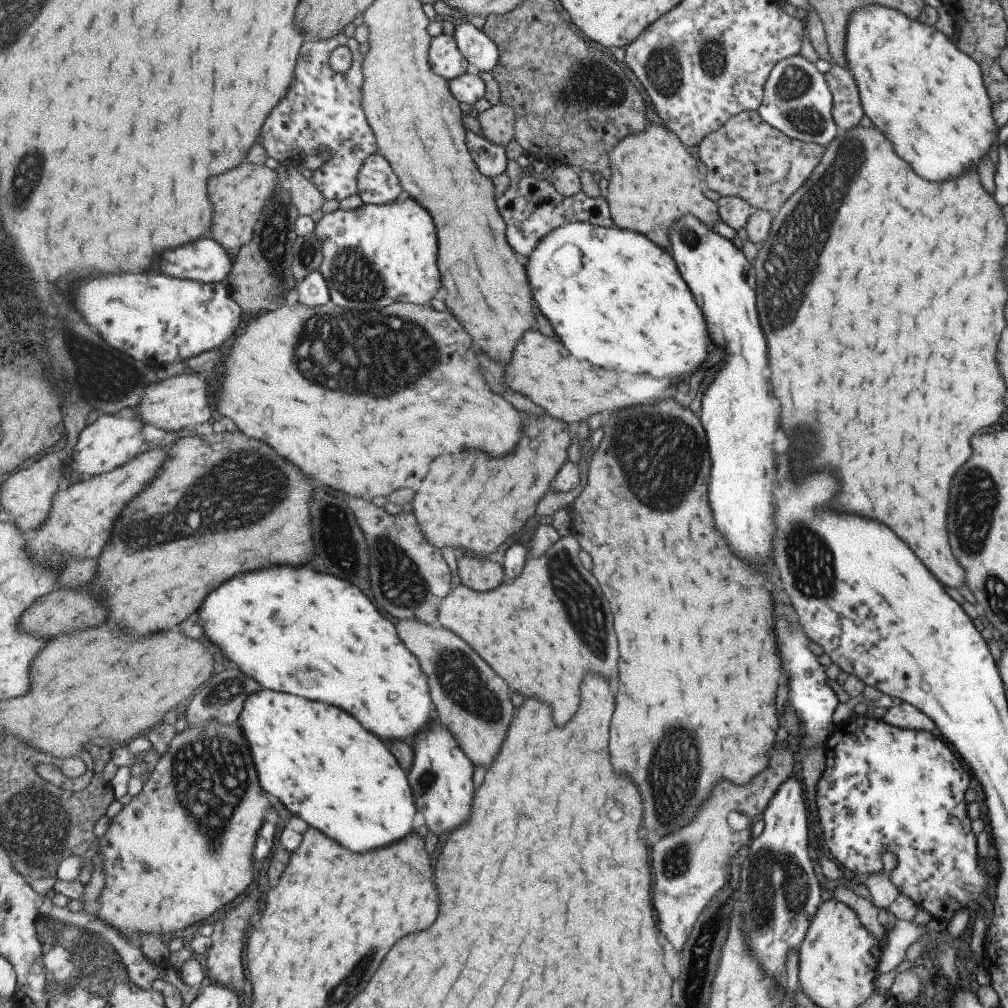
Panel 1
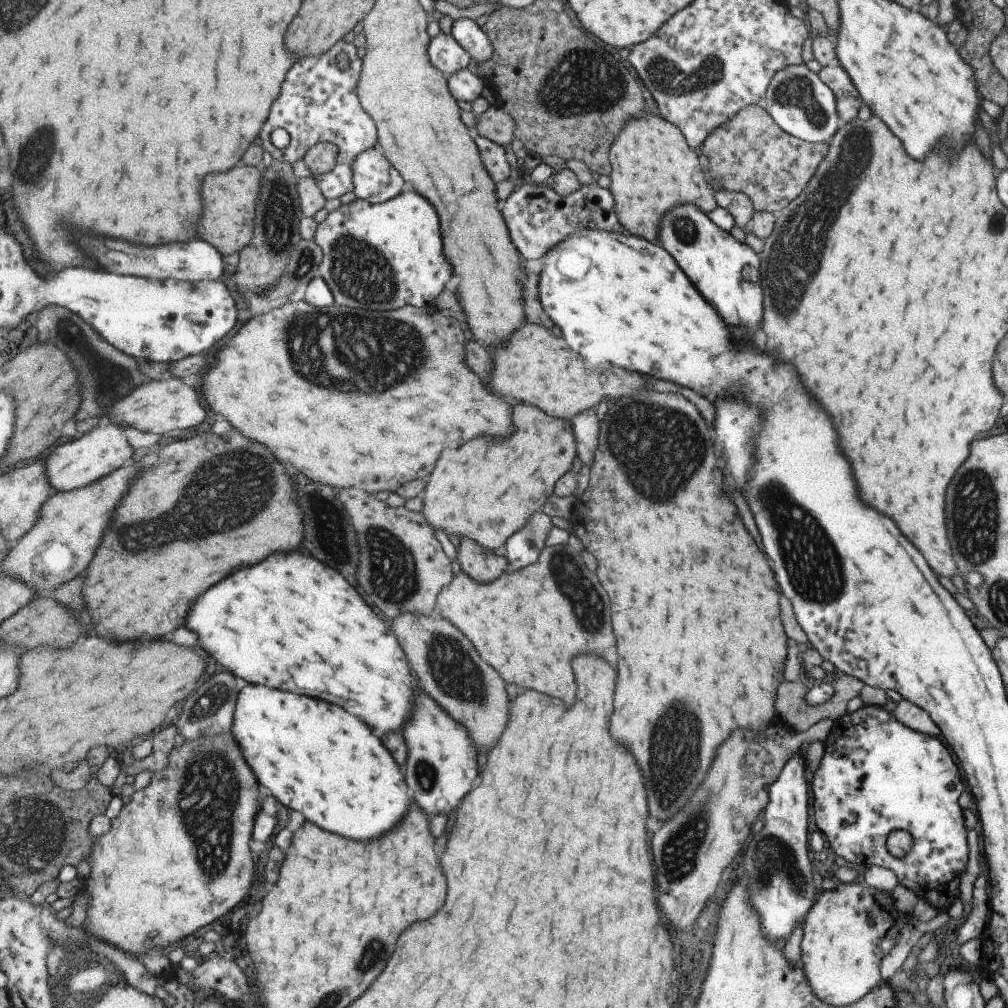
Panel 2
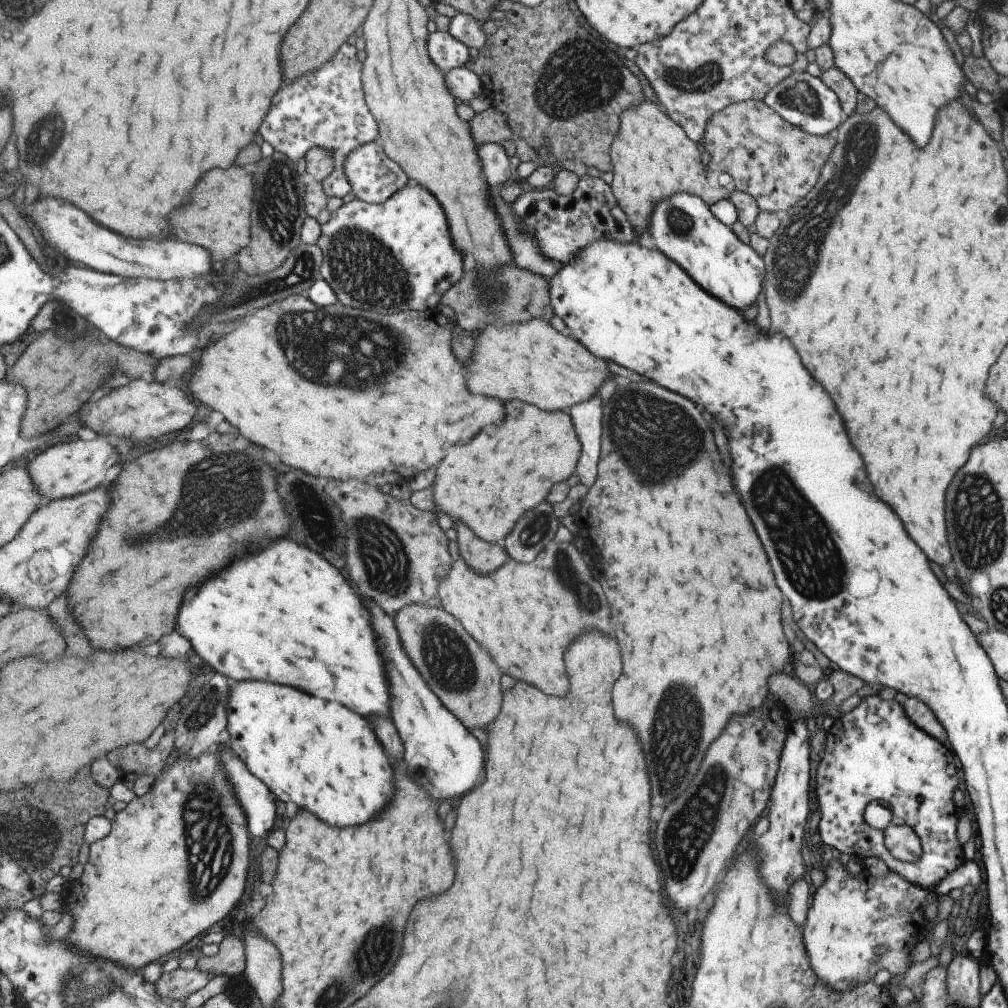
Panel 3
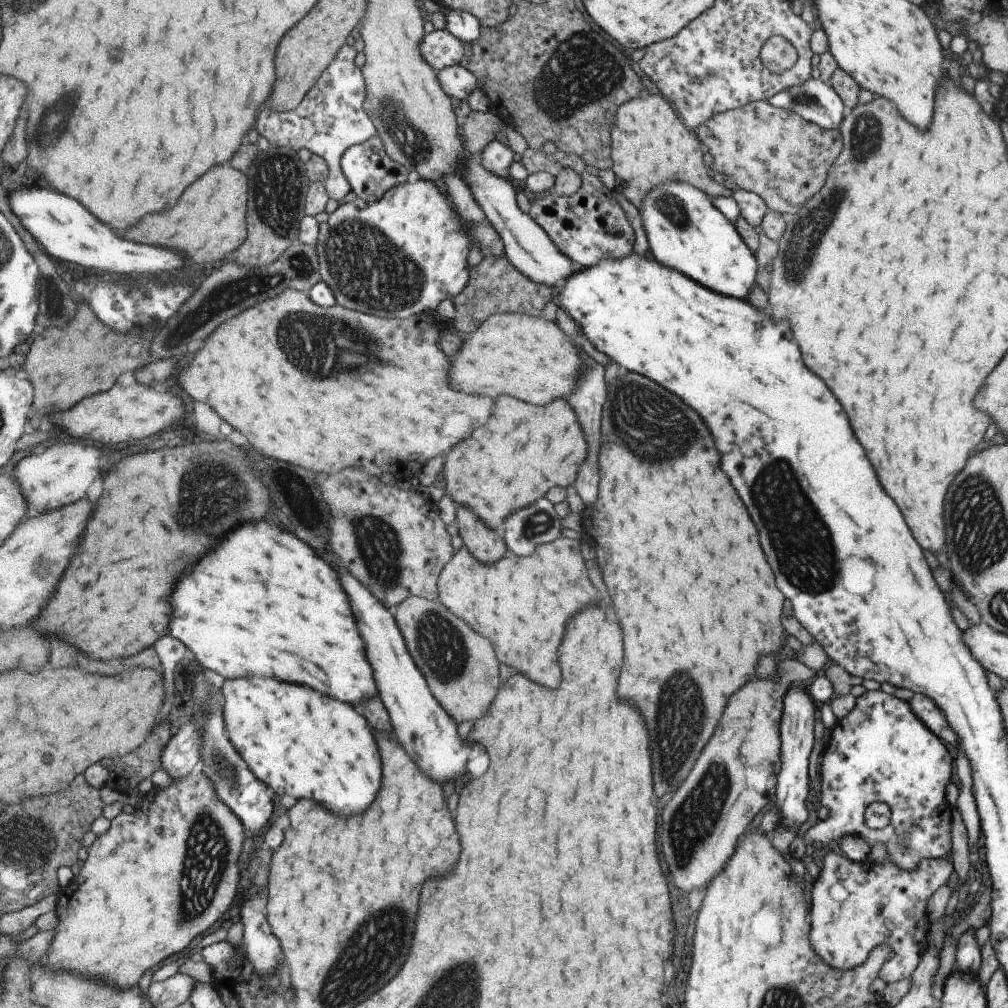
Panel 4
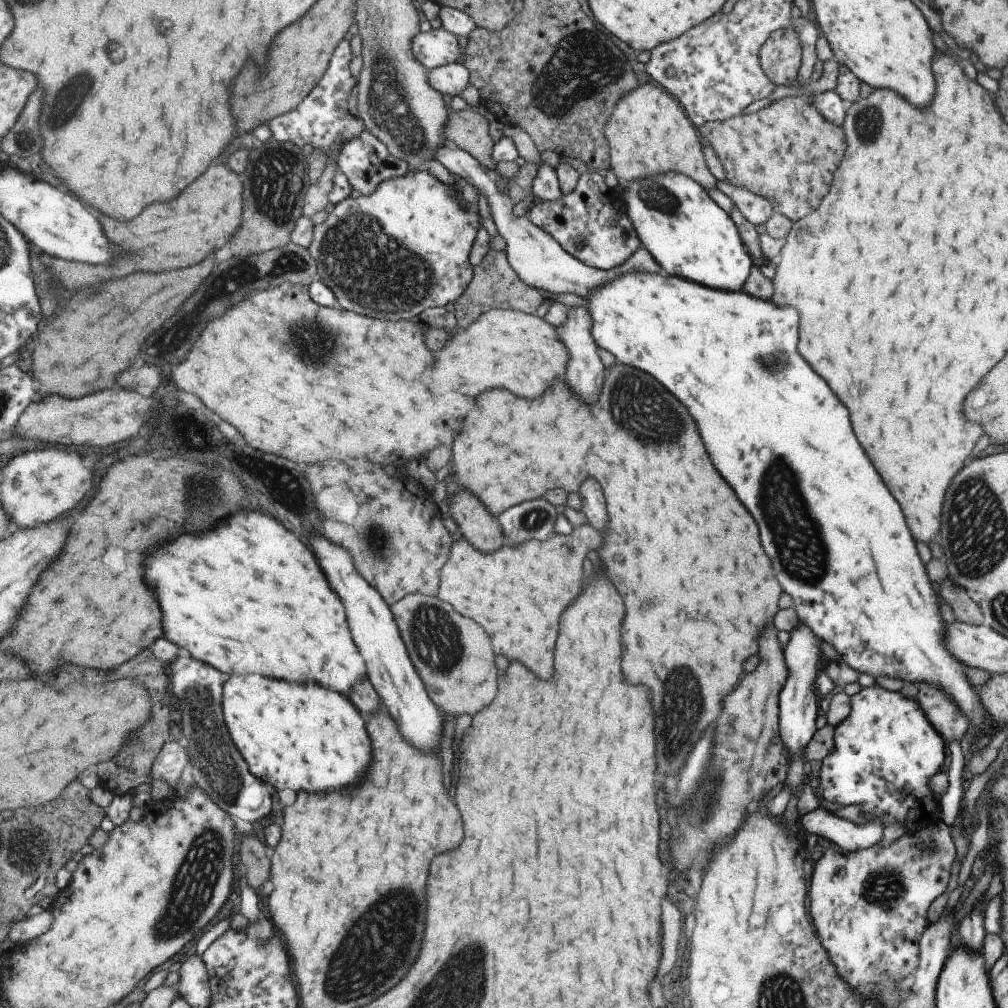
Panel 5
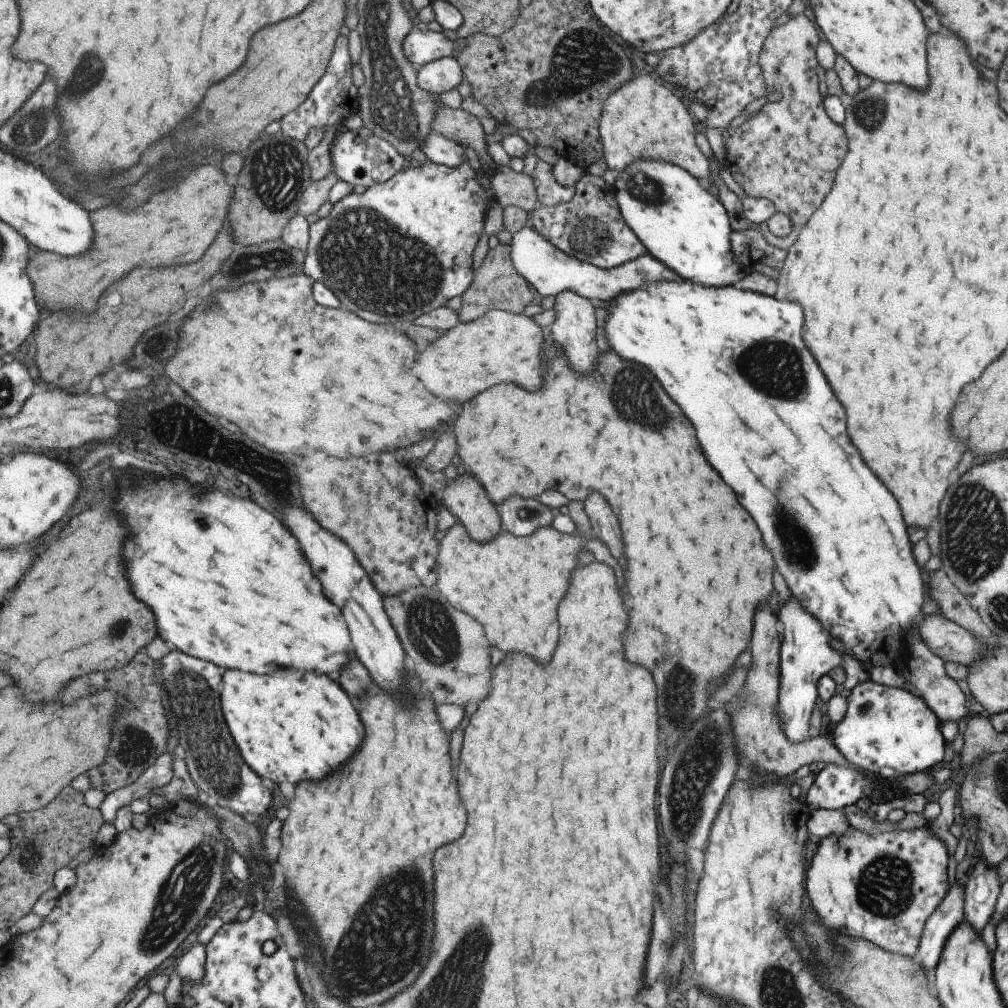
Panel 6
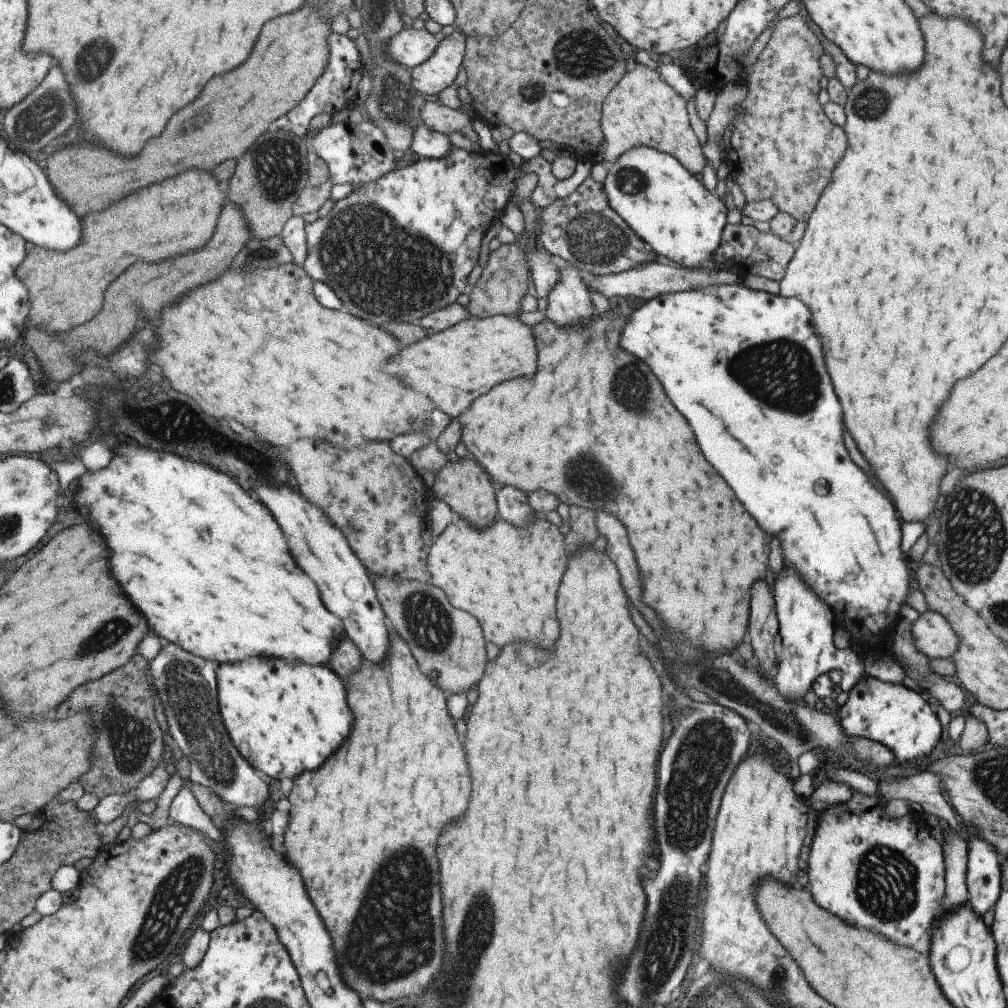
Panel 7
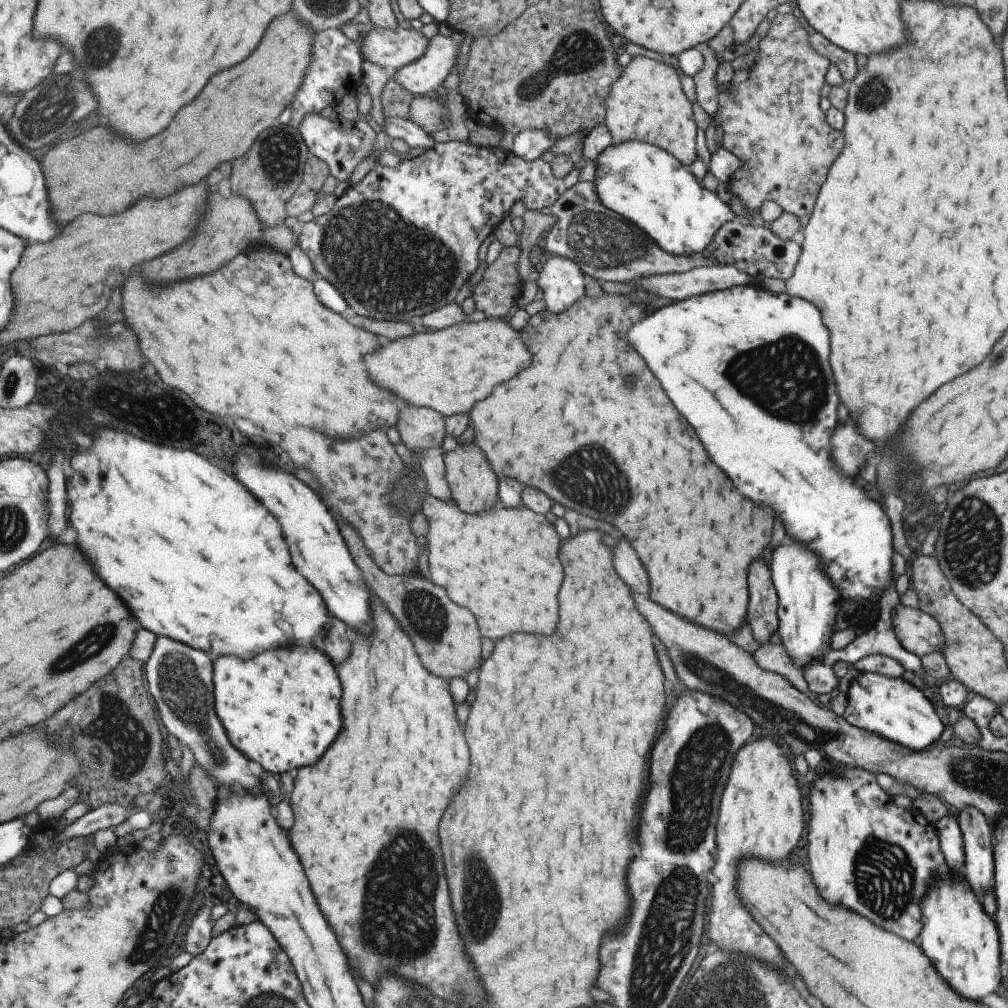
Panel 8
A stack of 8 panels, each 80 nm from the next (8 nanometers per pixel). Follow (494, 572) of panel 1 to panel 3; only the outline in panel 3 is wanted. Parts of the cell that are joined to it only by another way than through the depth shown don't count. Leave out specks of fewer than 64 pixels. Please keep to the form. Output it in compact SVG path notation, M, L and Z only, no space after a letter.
M455 523L456 542L458 544L459 557L468 567L479 574L489 574L499 568L508 554L501 543L488 543L480 539L465 523Z

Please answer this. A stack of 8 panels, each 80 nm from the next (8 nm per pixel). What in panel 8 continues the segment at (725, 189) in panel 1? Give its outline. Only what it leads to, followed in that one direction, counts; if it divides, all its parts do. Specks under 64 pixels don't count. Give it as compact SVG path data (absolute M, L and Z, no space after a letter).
M773 13L770 16L769 22L769 29L765 36L758 42L756 57L753 64L747 70L747 77L742 82L735 83L734 85L732 85L730 81L727 83L730 85L730 93L728 97L719 94L716 111L710 118L715 118L718 127L722 130L720 146L731 152L735 158L745 162L743 167L734 170L734 173L726 183L728 192L735 196L743 206L751 210L758 209L767 201L773 201L781 207L783 213L791 213L797 218L801 218L802 216L809 216L814 207L821 182L825 180L825 174L827 174L831 162L835 160L835 156L839 154L839 150L841 150L841 146L843 146L843 133L832 129L825 120L824 112L819 109L819 90L821 90L821 86L823 86L824 76L830 62L809 46L808 40L806 39L805 28L801 26L801 22L799 22L792 13Z

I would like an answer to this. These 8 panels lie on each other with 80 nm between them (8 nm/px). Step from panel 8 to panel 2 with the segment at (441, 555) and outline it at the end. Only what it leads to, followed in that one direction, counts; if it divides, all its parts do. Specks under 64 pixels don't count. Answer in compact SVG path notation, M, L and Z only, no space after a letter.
M573 532L568 535L566 544L543 547L537 562L515 572L503 572L497 577L497 582L493 579L478 583L460 570L452 574L450 583L437 593L437 612L471 640L473 648L481 652L487 664L497 668L505 682L517 684L519 688L545 692L547 696L557 696L569 704L575 696L569 660L575 654L595 652L609 664L617 662L615 638L609 624L609 598L603 592L597 576L583 566L579 555L582 550L583 544Z

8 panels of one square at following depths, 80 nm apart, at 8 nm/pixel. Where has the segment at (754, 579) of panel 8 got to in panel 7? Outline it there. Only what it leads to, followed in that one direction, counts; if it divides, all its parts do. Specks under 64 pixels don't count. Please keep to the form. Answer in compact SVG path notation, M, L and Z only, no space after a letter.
M755 580L751 586L749 598L749 642L753 646L753 654L759 660L761 676L768 679L771 666L777 664L774 660L773 638L778 633L778 620L773 612L773 596L769 586L763 580Z

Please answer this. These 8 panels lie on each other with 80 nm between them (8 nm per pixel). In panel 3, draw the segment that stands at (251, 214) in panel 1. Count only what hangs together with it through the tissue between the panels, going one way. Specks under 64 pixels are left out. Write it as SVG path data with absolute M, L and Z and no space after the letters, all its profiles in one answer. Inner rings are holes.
M231 166L227 170L217 168L215 172L209 172L199 182L199 188L191 192L191 210L189 204L185 204L183 208L171 212L171 224L175 224L173 236L189 244L211 248L210 252L217 265L229 258L237 258L238 252L250 242L253 192L251 176L239 166ZM199 208L201 208L201 216L197 212Z

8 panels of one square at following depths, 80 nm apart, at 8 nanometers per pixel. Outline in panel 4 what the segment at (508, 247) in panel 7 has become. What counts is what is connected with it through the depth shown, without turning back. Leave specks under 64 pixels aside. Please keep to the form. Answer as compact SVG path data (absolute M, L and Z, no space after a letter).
M487 255L479 258L469 269L470 275L466 285L457 296L451 299L454 317L451 319L450 328L458 334L473 332L482 320L495 311L539 317L543 306L555 299L553 289L529 280L513 268L504 255L498 257Z

